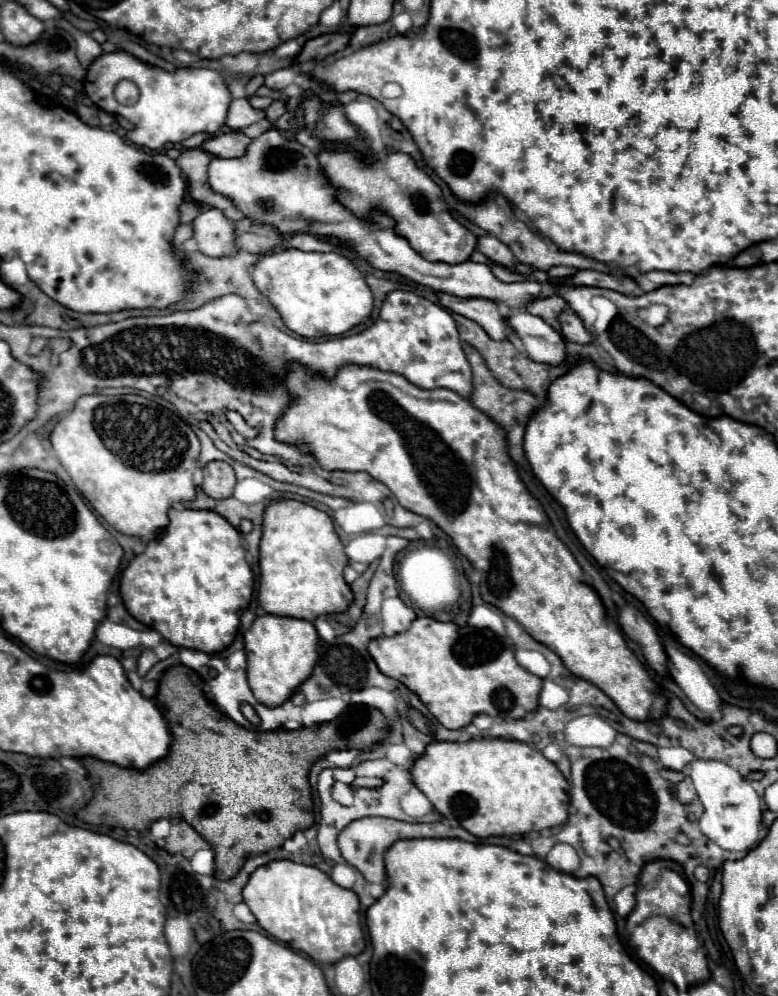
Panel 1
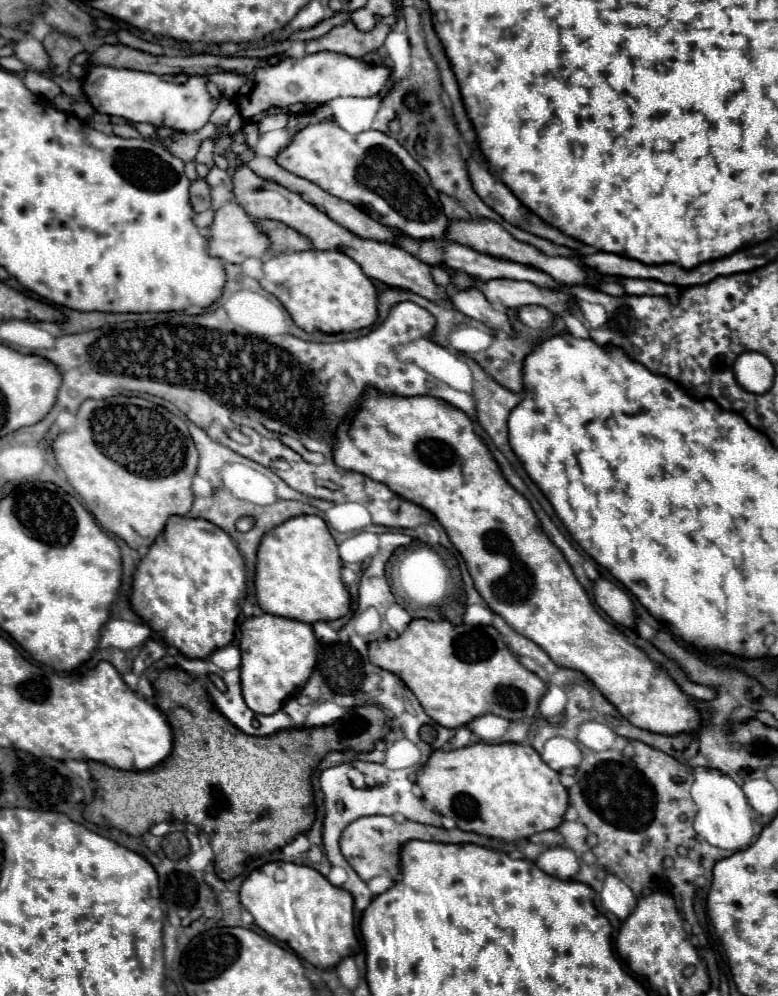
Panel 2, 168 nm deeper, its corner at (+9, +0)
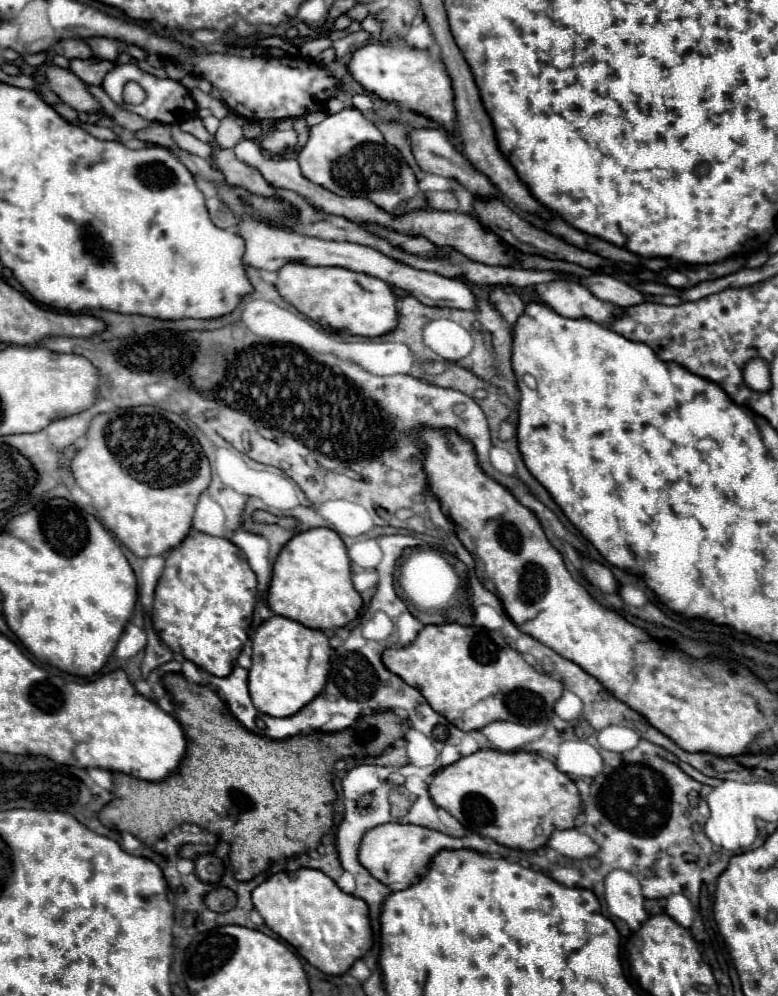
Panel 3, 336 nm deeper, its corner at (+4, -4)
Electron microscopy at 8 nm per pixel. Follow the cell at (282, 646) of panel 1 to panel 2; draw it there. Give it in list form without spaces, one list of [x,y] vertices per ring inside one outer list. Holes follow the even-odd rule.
[[[262,614],[246,618],[240,626],[240,650],[242,650],[242,694],[250,710],[258,714],[274,714],[282,708],[284,700],[300,692],[308,682],[316,664],[316,636],[310,624]]]

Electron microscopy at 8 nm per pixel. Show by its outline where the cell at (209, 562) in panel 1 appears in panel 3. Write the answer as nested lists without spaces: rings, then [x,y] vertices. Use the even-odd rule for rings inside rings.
[[[193,530],[179,546],[175,546],[165,558],[163,576],[155,590],[155,614],[153,628],[159,638],[177,654],[203,668],[213,676],[225,676],[235,666],[235,660],[247,642],[247,630],[251,626],[255,608],[255,572],[245,562],[241,550],[225,538],[209,536]]]

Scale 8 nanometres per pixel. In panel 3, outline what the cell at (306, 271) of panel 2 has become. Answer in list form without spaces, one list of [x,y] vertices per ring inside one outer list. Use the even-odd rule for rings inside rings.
[[[289,262],[277,272],[275,288],[285,302],[295,306],[309,320],[317,322],[323,330],[349,330],[357,336],[375,338],[391,332],[397,326],[395,296],[389,284],[363,272],[353,272],[339,266],[321,268],[301,262]]]

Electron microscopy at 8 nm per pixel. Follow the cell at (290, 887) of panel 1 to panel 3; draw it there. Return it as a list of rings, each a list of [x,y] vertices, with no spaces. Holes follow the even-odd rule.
[[[299,868],[295,874],[279,872],[271,876],[269,880],[265,880],[253,890],[253,906],[275,934],[279,934],[291,946],[295,946],[311,966],[319,968],[323,974],[329,974],[329,976],[345,974],[353,966],[353,962],[359,960],[373,944],[369,912],[365,902],[361,898],[355,898],[339,890],[337,884],[321,870]]]

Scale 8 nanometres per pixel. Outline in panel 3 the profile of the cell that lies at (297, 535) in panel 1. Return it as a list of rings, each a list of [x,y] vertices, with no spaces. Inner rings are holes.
[[[311,528],[295,534],[273,564],[267,602],[275,614],[315,630],[333,630],[353,622],[363,602],[353,588],[347,548],[339,534],[331,528]]]

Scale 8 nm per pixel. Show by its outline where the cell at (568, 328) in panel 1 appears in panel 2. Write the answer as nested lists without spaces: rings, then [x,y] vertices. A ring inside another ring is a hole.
[[[520,306],[516,314],[518,320],[530,328],[546,328],[554,320],[554,314],[544,306]]]

